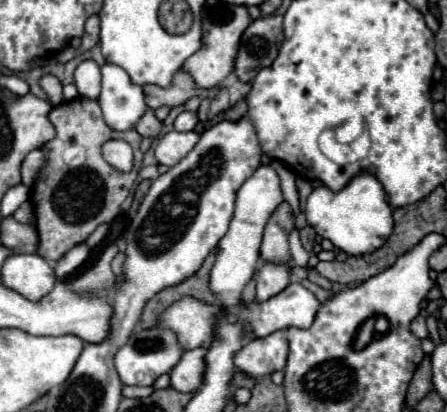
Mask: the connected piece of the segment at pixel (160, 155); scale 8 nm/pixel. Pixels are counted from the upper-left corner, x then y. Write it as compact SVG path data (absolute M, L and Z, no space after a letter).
M172 130L158 140L156 146L156 160L166 166L174 166L180 162L198 142L198 132L178 132Z

